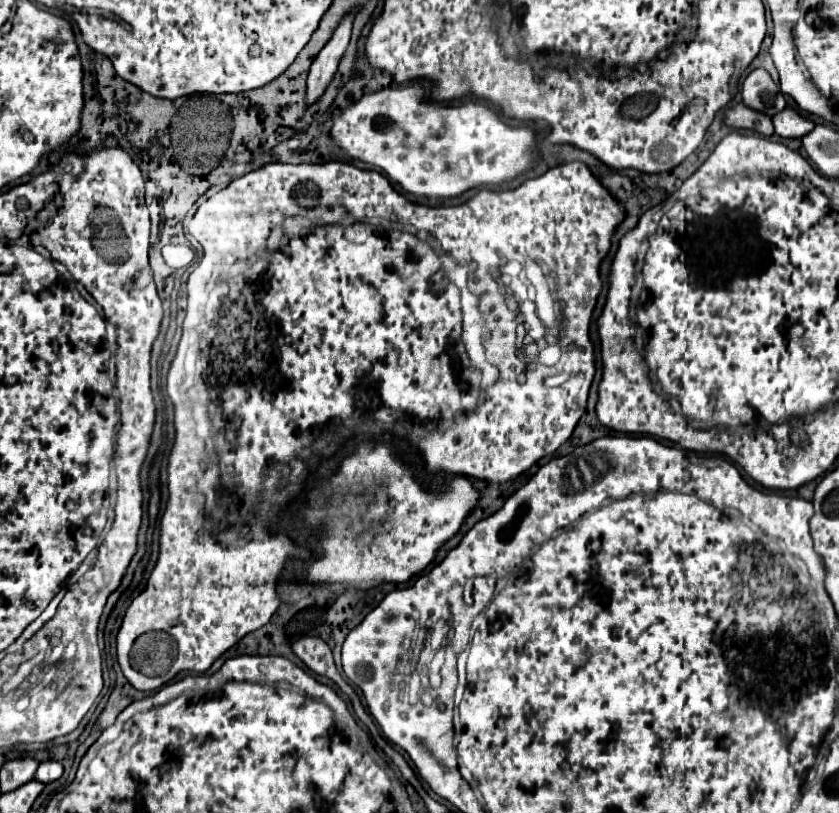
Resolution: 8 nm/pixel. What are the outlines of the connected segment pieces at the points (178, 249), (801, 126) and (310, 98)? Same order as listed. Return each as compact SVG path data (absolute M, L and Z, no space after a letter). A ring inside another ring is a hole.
M165 246L163 258L165 258L167 266L171 266L173 270L187 268L195 260L195 248L191 248L191 246Z
M785 108L783 112L779 112L773 118L773 124L775 124L775 134L779 134L781 138L803 138L815 128L811 120L801 118L793 108Z
M347 16L337 26L329 44L315 58L315 62L309 70L309 78L307 78L307 106L315 104L323 96L323 92L327 90L329 82L333 80L337 66L339 66L339 60L349 44L349 38L351 38L351 22L353 22L353 18Z

